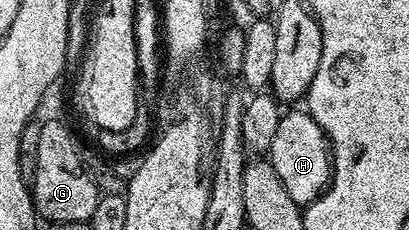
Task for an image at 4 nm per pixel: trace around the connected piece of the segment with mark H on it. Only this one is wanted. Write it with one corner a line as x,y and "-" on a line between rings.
306,110
285,111
278,122
278,130
280,132
274,134
274,142
267,153
272,166
296,204
313,204
328,187
332,175
329,138
322,126
318,126
318,122
314,122
314,118

